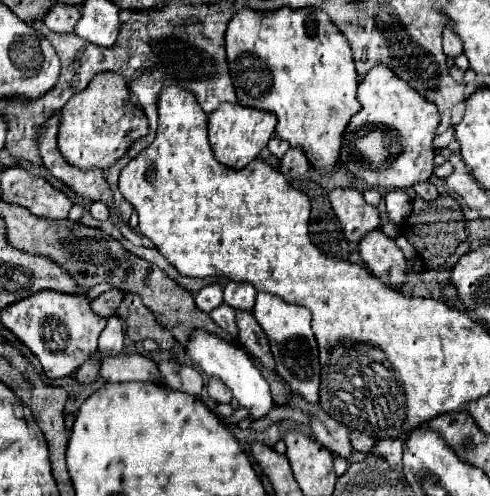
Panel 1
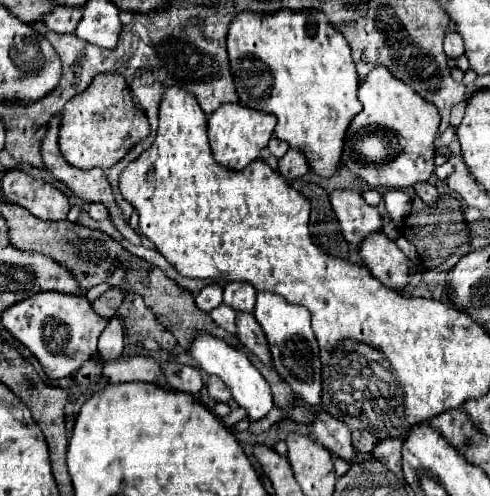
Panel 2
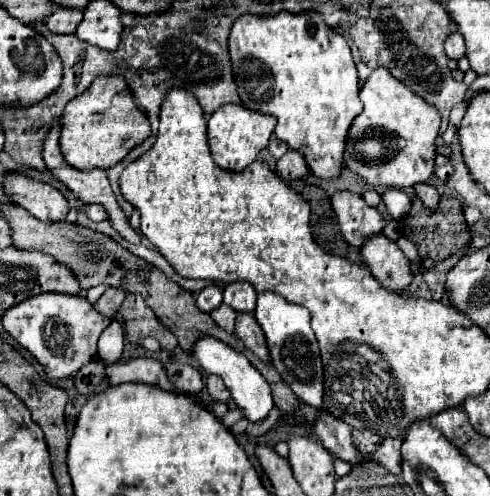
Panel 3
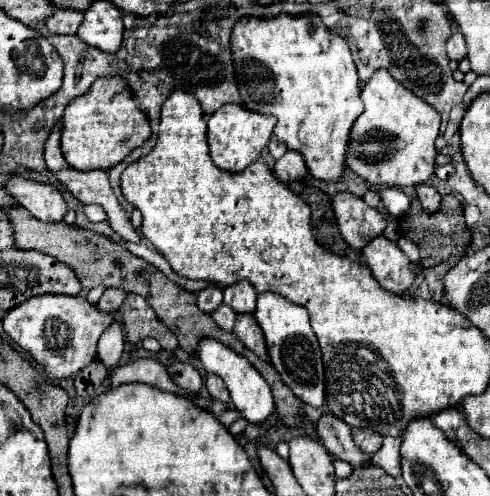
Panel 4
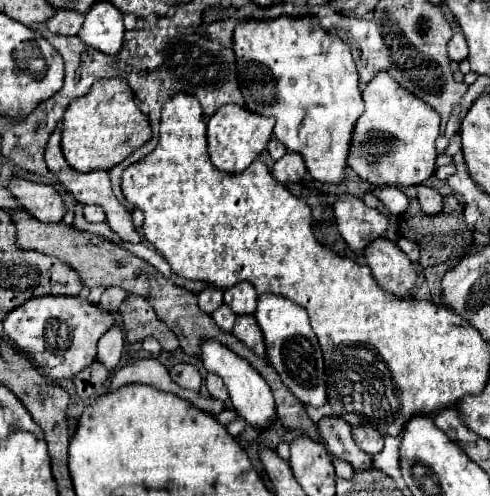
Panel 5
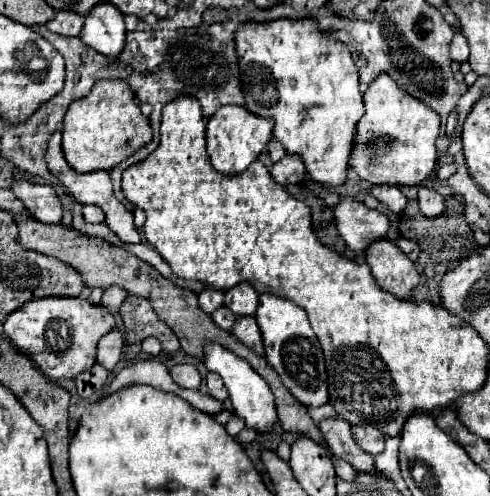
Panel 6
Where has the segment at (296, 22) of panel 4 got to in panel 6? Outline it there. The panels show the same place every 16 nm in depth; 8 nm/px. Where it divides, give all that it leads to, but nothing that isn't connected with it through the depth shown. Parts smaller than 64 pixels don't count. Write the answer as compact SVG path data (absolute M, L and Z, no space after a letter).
M274 20L270 24L242 24L236 32L236 52L240 56L242 90L246 108L260 118L274 118L272 136L282 142L288 154L302 158L308 176L320 184L340 186L346 182L348 156L356 136L356 124L364 116L362 94L358 90L358 70L344 44L324 36L316 20Z

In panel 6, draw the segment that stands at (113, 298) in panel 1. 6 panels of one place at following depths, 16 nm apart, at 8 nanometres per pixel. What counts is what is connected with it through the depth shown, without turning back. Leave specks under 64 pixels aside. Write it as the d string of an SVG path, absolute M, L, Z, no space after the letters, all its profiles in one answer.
M110 286L104 290L104 296L102 296L102 306L116 312L120 308L120 304L124 302L124 298L128 296L128 292L124 292L124 288L120 286Z

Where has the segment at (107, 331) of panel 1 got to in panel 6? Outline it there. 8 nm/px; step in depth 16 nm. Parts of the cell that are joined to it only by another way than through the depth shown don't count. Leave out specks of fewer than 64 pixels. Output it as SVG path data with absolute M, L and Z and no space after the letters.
M112 330L110 336L104 336L104 340L100 340L96 362L106 370L112 370L118 364L120 354L122 354L122 336L118 330Z

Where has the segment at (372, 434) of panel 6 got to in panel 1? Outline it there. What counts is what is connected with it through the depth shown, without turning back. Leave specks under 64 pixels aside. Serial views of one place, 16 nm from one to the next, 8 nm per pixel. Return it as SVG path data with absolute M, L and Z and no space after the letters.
M352 432L352 446L356 452L368 454L374 444L376 444L376 438L370 436L368 432Z

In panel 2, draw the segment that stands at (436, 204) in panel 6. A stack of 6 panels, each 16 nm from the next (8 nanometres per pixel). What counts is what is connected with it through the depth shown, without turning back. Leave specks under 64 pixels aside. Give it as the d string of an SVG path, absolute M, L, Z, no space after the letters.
M428 182L416 184L414 190L416 190L416 194L418 194L426 204L434 204L434 202L438 202L438 198L440 198L438 190L436 190L432 184L428 184Z

